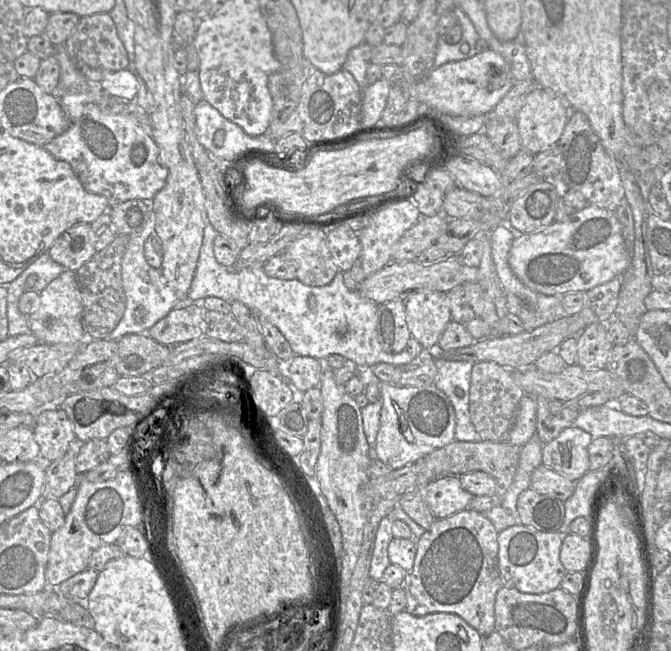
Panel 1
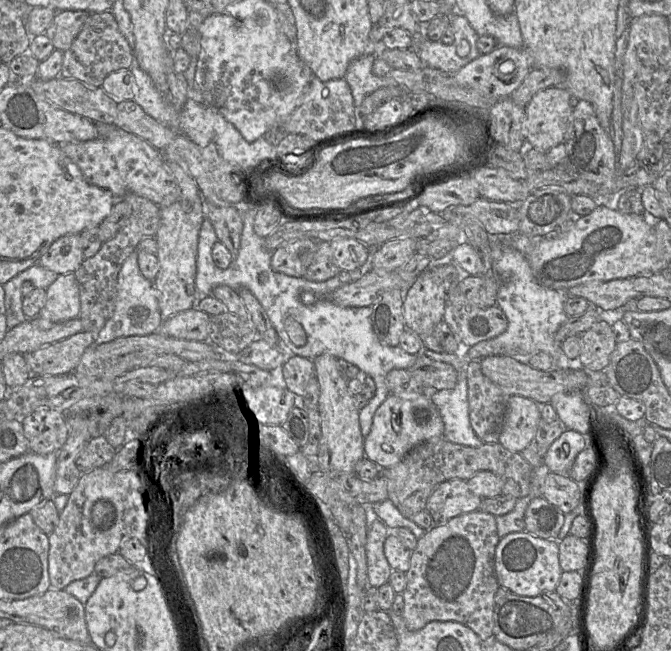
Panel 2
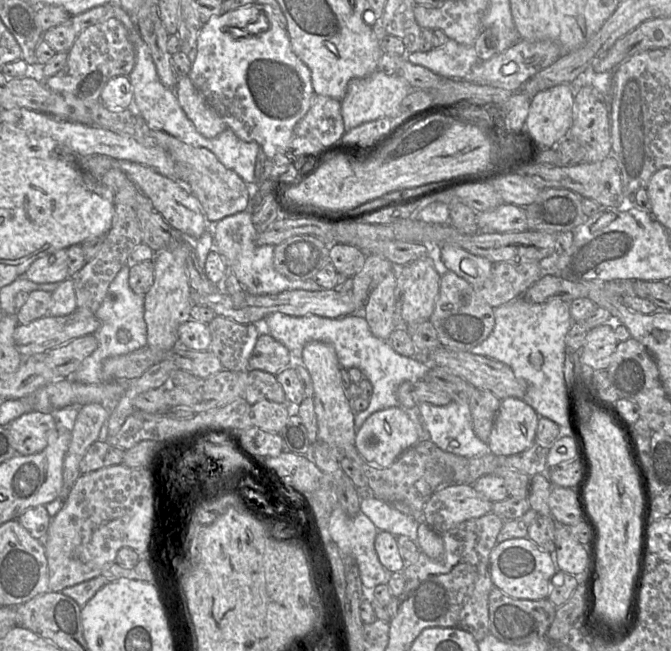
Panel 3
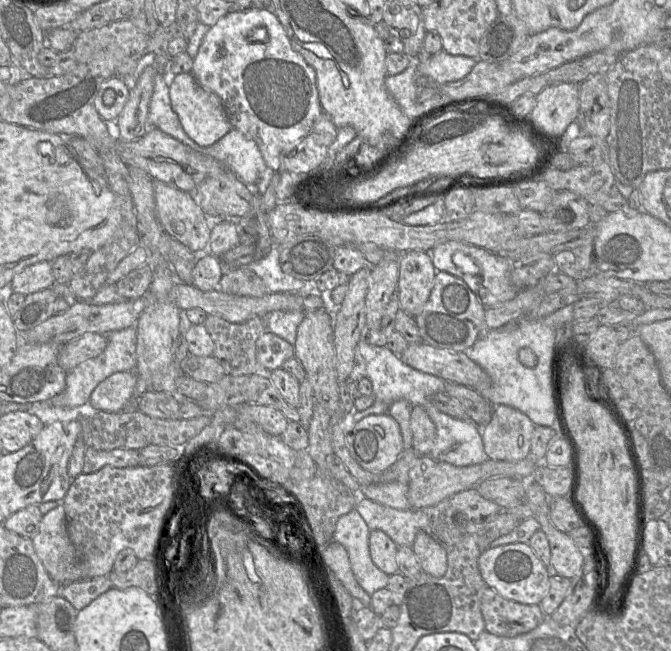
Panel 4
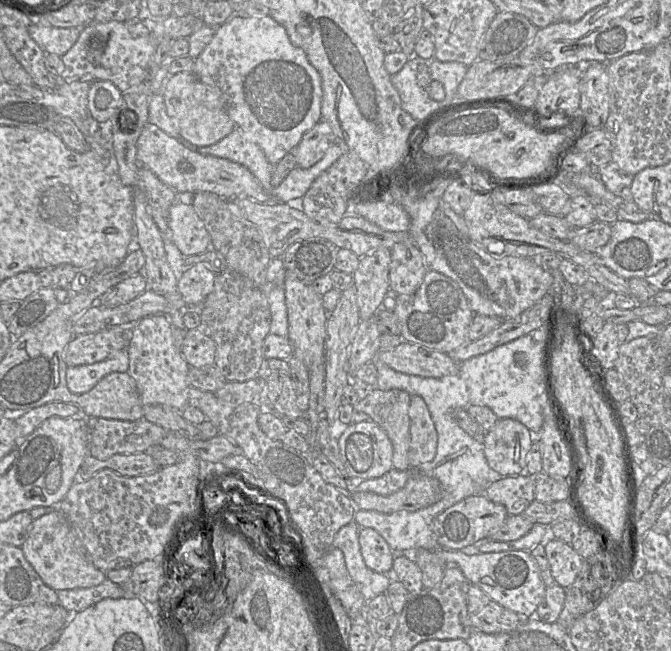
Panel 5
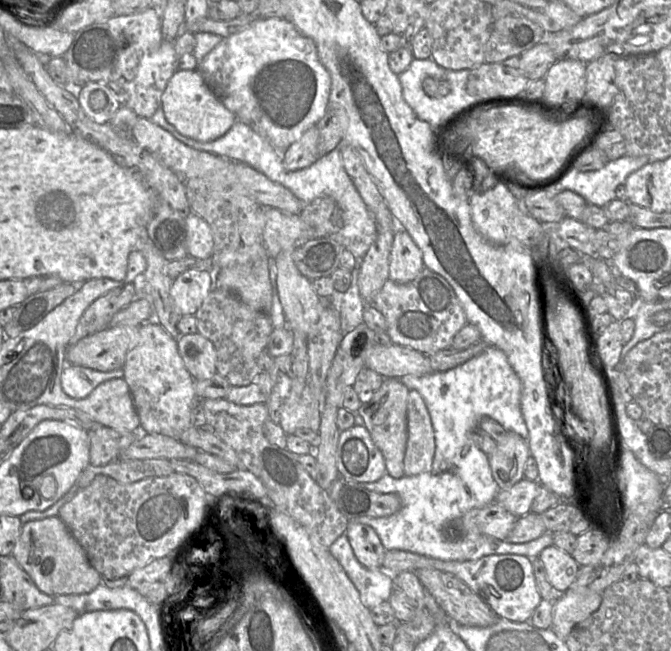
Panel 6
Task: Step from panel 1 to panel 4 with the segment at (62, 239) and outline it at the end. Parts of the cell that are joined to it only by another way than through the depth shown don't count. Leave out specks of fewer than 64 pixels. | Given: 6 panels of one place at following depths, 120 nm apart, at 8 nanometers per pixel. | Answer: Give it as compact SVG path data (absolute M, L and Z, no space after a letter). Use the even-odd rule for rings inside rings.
M42 261L24 268L12 279L10 286L14 293L27 296L54 284L51 262Z

